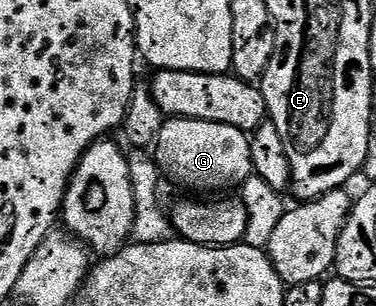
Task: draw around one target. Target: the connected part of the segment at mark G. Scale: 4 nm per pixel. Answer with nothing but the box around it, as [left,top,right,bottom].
[155,117,254,192]

